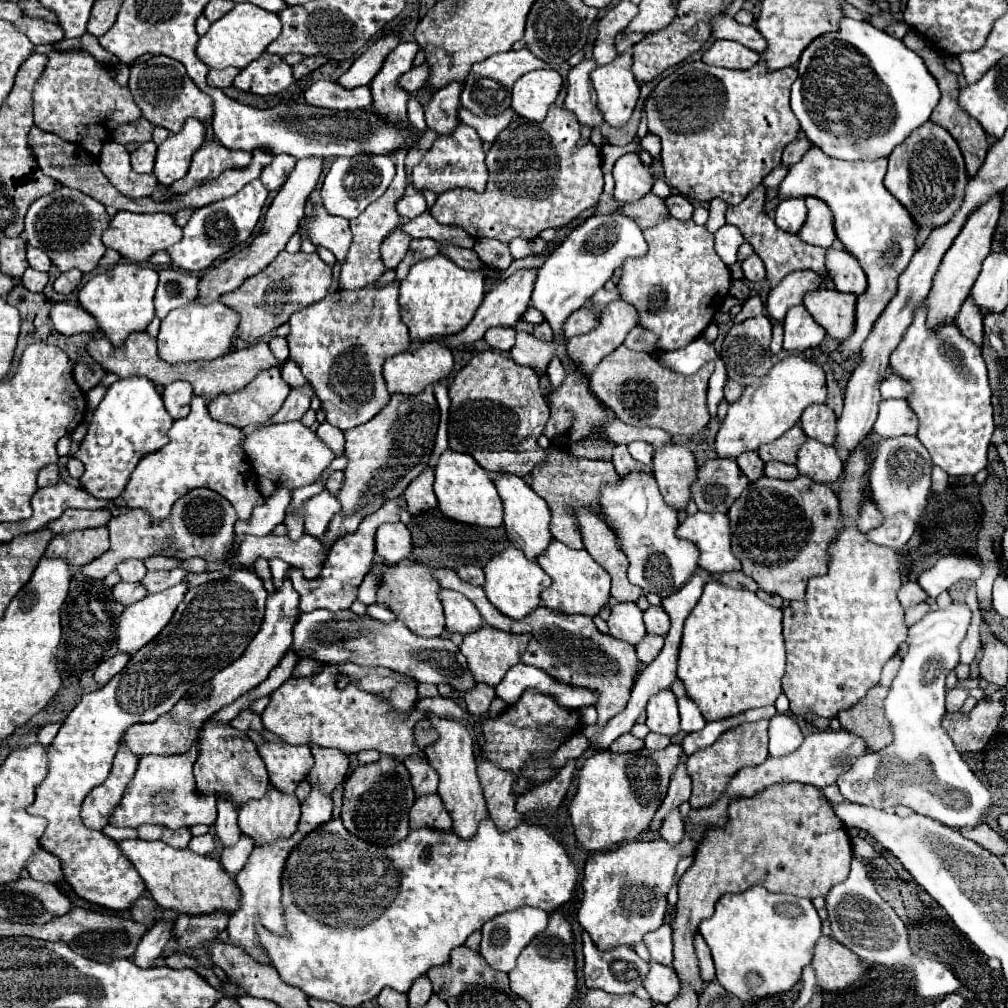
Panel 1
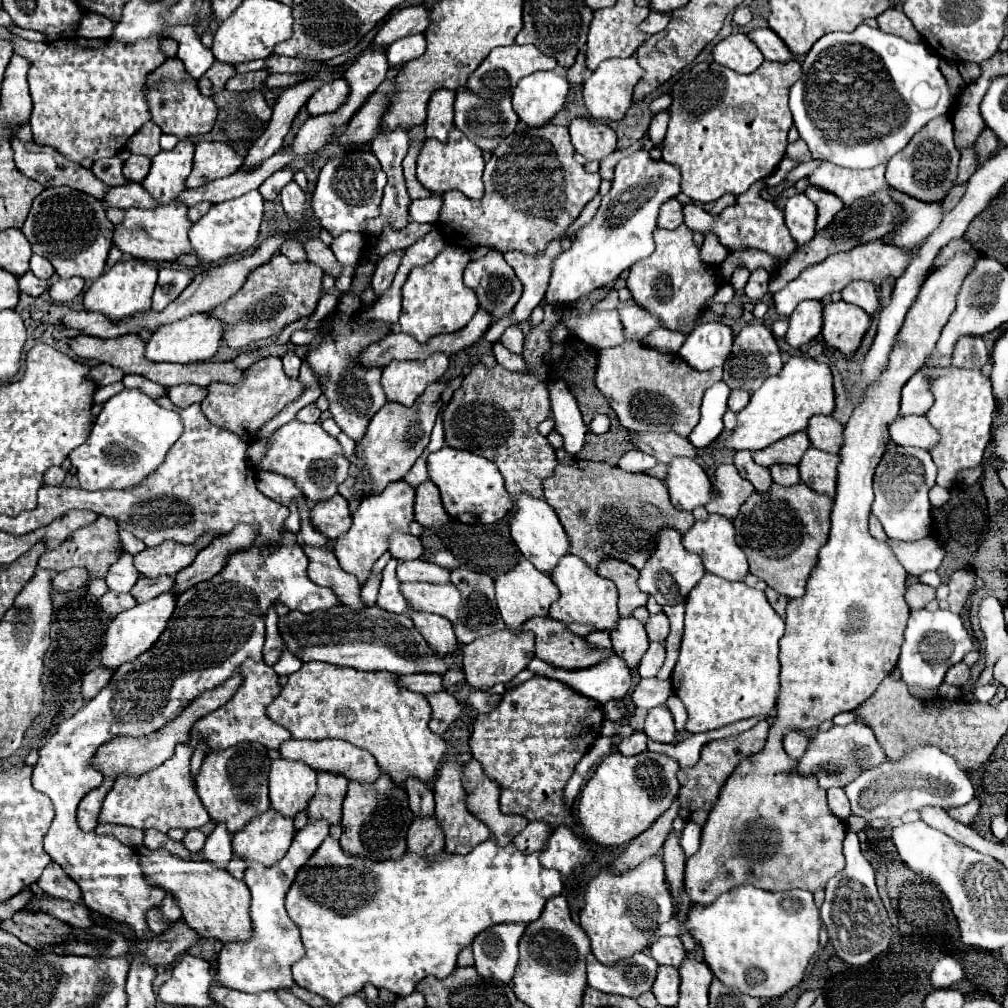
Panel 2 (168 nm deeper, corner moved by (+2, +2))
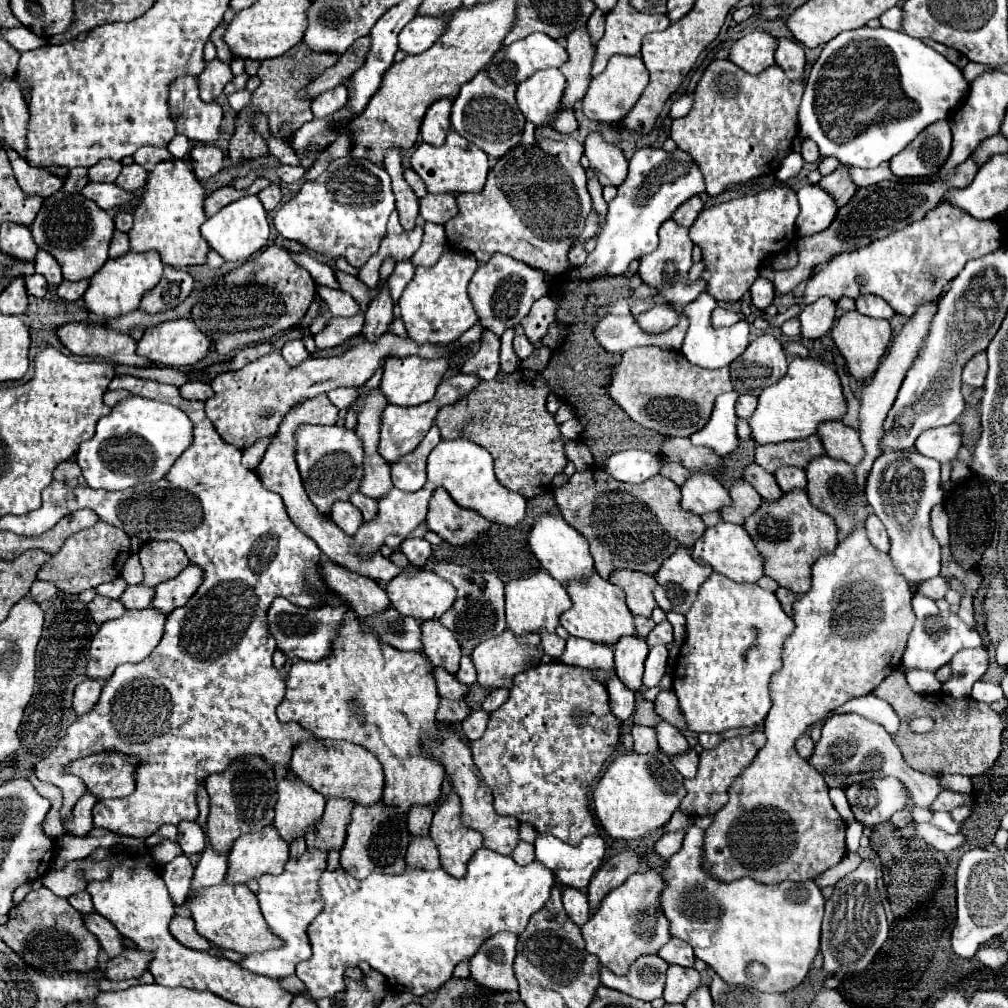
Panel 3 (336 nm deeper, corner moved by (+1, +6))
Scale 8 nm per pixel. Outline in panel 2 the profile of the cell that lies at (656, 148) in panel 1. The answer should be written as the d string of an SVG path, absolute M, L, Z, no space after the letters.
M663 110L659 112L653 122L651 122L651 128L649 128L649 138L653 140L653 144L661 144L663 138L665 138L665 132L667 132L667 124L669 124L669 112Z

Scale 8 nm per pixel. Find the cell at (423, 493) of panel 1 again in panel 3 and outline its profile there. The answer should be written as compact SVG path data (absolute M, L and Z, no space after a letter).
M436 488L432 492L426 526L446 542L454 546L468 544L490 524L492 522L480 518L476 512L464 510L456 502L452 502L444 488Z

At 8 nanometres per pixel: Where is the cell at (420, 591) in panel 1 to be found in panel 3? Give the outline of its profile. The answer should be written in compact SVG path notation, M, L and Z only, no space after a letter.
M424 620L424 654L432 666L446 668L450 674L456 674L460 662L460 644L456 636L440 620Z

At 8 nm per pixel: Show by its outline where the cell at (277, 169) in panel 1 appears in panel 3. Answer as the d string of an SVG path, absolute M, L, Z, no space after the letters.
M270 184L270 186L266 186L264 190L260 190L258 198L262 200L262 204L264 204L266 210L274 210L274 208L280 204L280 198L282 198L282 194L280 194L280 186L278 186L278 184Z

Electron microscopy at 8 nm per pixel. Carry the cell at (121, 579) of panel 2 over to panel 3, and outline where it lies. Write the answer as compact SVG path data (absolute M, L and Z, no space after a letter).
M118 576L116 580L110 580L110 582L100 584L100 586L96 588L96 592L102 594L102 596L108 596L108 598L120 598L122 592L126 590L126 586L128 586L126 580L124 580L122 576Z

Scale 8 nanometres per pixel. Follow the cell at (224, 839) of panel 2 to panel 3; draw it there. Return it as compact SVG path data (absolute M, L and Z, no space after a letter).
M208 844L194 870L194 880L192 880L190 892L196 892L196 888L202 888L202 886L218 884L220 880L226 878L226 872L228 872L228 854L218 852Z

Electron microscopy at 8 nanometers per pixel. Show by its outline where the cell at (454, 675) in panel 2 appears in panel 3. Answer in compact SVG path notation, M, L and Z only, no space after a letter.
M462 656L460 660L460 670L454 674L456 680L460 680L462 684L474 684L476 682L476 668L472 664L472 660L468 656Z

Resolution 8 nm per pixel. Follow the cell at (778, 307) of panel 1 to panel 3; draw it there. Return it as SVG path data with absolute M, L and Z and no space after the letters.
M938 204L922 220L908 224L900 232L892 232L854 252L842 252L826 266L814 270L804 282L800 304L810 304L822 296L838 300L842 296L876 294L884 298L894 312L912 316L920 302L932 300L932 296L938 298L942 288L958 276L968 260L980 258L996 248L1000 248L1000 230L992 220L976 220L960 208Z

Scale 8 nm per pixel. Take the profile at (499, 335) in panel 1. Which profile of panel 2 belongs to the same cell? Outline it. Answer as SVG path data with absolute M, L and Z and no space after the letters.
M511 326L505 330L505 334L501 336L501 342L507 346L507 350L511 350L513 354L521 354L523 352L523 332L517 326Z

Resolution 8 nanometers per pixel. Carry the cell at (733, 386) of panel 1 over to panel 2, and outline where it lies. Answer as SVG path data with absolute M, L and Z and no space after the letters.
M733 390L731 396L729 396L729 410L733 410L733 412L743 410L747 406L749 398L751 398L749 392L745 392L745 390Z

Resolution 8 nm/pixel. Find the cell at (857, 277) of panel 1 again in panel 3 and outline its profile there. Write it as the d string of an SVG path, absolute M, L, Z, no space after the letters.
M862 294L856 298L856 310L866 314L866 316L872 316L872 318L884 318L888 320L894 310L888 306L886 300L882 300L880 296L874 296L874 294Z

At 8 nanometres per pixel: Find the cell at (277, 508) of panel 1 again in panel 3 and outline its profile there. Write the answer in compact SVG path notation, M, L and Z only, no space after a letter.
M190 564L176 578L160 582L160 586L156 586L156 596L152 600L152 606L164 614L170 614L174 608L180 608L182 604L186 604L188 598L202 584L204 580L202 572L204 570L200 566Z

